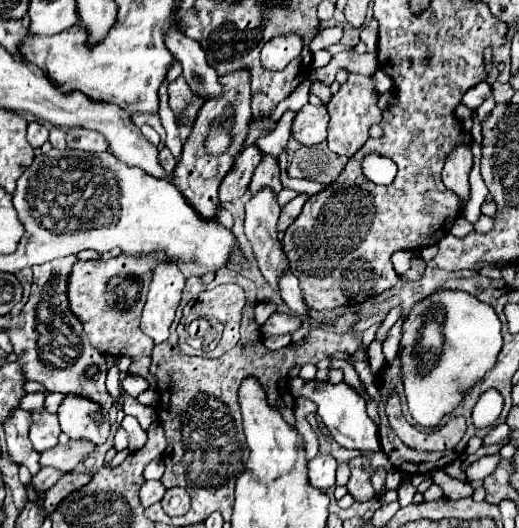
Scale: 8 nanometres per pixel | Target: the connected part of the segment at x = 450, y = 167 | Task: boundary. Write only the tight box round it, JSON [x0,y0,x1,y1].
[442,146,472,216]

